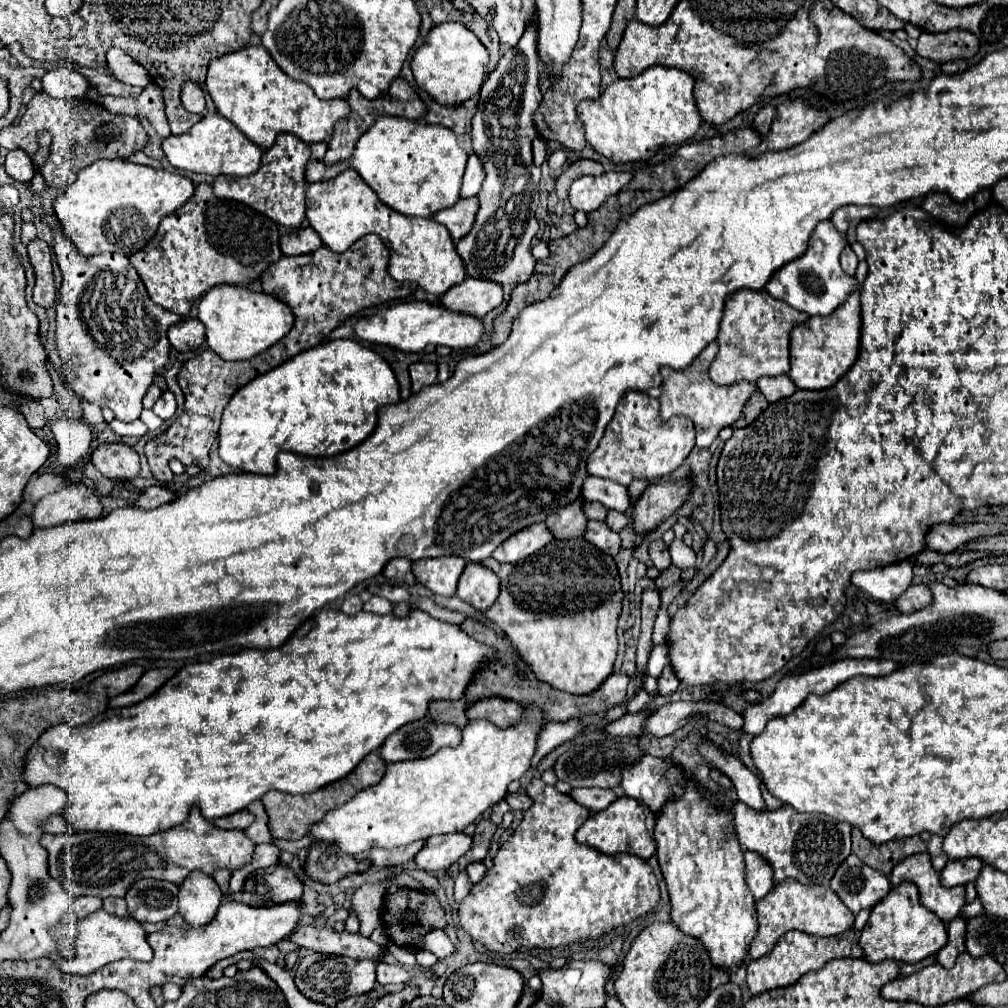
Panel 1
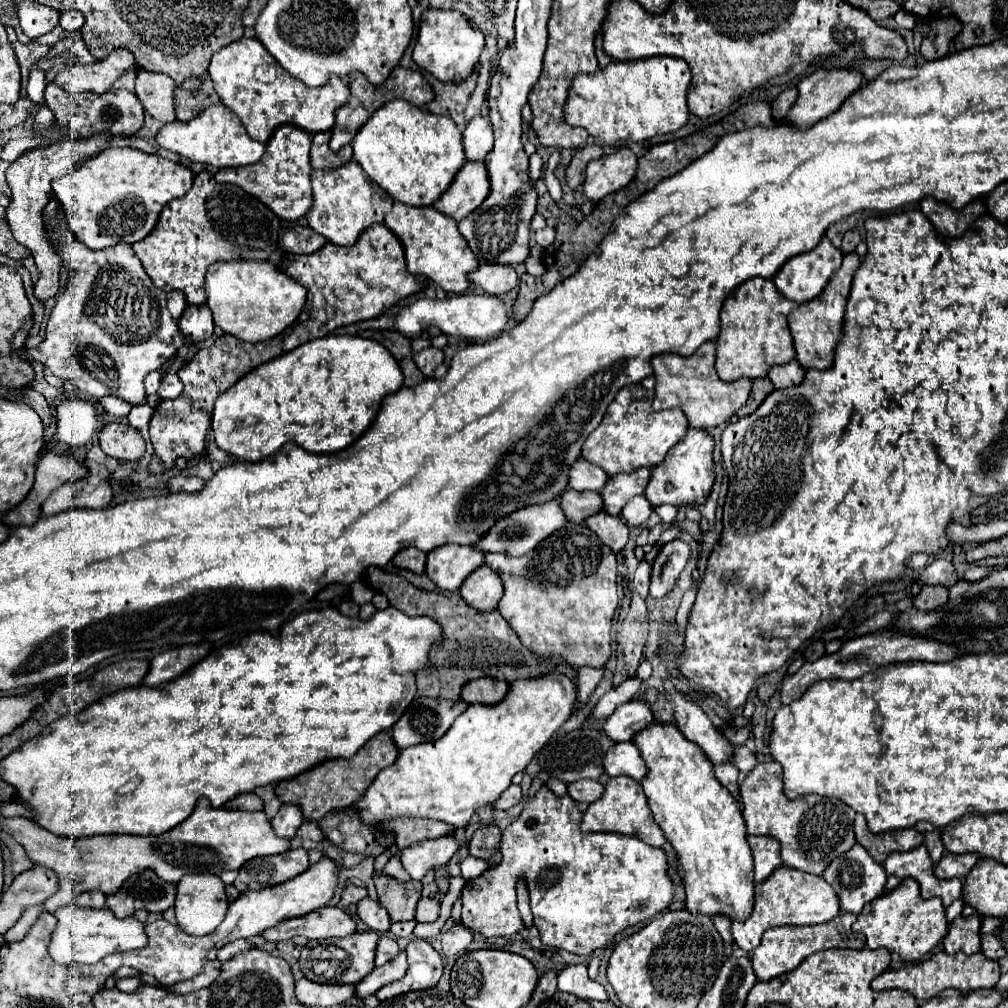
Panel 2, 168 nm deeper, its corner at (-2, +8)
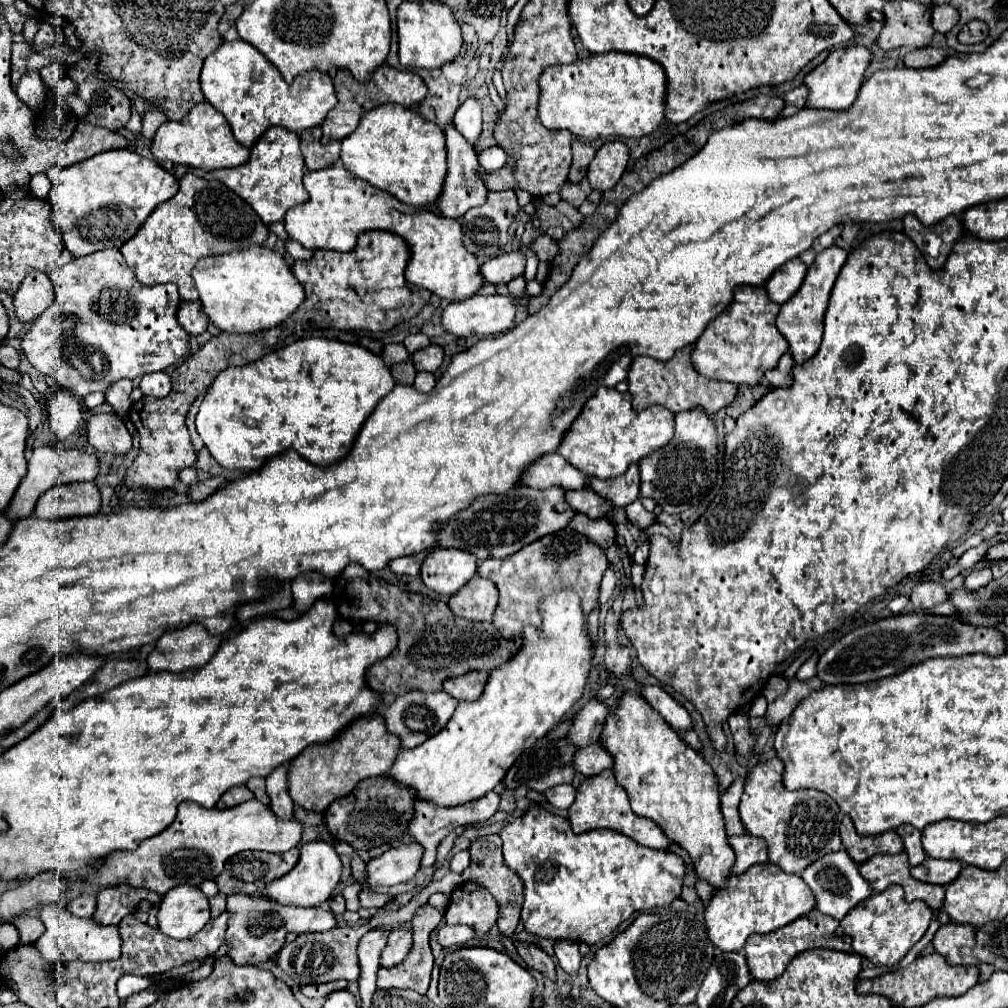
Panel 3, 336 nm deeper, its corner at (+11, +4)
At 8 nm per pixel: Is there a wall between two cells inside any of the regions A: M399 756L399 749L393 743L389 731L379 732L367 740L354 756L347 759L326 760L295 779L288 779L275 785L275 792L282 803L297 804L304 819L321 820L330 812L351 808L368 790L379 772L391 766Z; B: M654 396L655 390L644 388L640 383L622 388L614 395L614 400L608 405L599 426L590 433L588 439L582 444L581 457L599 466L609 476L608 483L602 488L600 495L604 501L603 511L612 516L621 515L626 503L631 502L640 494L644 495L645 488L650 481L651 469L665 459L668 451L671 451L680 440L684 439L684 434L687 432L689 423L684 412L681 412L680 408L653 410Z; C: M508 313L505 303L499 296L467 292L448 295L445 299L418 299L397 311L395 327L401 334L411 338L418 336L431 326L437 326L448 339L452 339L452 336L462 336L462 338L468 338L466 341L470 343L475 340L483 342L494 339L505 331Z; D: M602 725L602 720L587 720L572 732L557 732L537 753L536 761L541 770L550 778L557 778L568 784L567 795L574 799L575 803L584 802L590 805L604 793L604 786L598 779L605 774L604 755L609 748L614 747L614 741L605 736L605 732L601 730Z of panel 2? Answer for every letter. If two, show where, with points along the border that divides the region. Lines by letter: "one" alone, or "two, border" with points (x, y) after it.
A: one
B: two, border (650, 469), (645, 466), (638, 467), (627, 473), (620, 472), (609, 477)
C: one
D: two, border (597, 781), (595, 779), (582, 778), (568, 784)

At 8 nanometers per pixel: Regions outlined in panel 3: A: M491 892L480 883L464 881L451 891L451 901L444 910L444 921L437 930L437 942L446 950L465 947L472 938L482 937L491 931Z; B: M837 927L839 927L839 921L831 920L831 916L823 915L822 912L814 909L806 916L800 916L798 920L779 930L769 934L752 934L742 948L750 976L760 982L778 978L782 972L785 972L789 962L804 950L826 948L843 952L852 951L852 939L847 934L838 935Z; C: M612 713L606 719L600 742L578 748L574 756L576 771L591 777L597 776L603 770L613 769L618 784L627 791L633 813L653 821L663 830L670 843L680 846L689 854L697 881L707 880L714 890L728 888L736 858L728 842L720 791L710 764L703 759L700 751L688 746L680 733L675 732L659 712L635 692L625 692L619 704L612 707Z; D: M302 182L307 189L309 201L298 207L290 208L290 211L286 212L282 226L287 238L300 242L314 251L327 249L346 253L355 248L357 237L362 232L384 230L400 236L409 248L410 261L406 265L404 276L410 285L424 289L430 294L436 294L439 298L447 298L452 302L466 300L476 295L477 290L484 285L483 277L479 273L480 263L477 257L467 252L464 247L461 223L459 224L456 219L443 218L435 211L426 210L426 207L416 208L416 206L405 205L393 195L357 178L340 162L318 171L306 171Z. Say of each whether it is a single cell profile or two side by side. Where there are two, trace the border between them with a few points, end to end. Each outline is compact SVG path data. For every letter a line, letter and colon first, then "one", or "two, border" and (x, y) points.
A: two, border (443, 922), (468, 925), (476, 936)
B: one
C: two, border (599, 742), (612, 757), (613, 768)
D: one

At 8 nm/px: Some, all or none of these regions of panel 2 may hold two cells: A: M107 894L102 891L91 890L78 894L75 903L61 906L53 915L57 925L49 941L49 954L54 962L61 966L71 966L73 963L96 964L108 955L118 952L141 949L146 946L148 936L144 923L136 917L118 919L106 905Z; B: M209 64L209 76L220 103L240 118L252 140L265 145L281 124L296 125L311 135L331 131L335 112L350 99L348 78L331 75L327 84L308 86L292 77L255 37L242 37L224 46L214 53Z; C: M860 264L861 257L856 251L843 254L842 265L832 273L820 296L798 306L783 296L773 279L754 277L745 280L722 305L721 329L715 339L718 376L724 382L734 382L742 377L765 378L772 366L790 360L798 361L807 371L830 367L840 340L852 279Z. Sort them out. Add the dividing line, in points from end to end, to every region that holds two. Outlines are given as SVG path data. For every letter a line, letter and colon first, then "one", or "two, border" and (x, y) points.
A: two, border (75, 903), (86, 907), (104, 907)
B: one
C: two, border (797, 307), (787, 316), (787, 323), (795, 349), (795, 359)

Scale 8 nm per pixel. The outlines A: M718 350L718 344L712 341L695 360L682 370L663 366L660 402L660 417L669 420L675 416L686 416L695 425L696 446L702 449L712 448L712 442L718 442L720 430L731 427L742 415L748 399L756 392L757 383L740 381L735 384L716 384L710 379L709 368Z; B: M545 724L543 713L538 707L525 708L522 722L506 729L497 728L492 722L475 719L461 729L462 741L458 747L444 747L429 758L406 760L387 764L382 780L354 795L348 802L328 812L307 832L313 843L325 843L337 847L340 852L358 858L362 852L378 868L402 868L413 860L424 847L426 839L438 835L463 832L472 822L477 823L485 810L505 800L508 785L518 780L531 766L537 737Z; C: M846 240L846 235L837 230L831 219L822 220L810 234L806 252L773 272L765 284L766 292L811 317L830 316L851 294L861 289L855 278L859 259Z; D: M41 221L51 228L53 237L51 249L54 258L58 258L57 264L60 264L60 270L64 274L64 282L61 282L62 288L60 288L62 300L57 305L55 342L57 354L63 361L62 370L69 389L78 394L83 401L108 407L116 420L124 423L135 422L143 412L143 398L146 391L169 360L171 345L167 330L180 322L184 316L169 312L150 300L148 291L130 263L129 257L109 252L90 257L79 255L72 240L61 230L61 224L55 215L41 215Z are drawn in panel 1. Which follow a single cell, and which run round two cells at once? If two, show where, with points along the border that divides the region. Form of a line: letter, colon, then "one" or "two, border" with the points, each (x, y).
A: one
B: two, border (424, 841), (419, 839), (390, 849), (370, 848), (365, 854)
C: two, border (847, 244), (840, 252), (839, 263), (845, 273), (854, 276)
D: one

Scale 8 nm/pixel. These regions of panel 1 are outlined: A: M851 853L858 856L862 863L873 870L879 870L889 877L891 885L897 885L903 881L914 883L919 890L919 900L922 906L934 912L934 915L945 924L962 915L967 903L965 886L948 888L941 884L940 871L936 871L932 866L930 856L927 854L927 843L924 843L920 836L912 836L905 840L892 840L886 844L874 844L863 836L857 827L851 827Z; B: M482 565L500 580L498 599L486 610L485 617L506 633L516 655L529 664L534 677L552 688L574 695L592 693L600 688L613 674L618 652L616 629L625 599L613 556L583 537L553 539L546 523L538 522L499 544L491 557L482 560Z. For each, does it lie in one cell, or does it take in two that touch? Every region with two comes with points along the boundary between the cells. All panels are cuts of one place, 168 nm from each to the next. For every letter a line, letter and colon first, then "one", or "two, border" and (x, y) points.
A: two, border (926, 852), (914, 853), (902, 859), (891, 870), (889, 877)
B: two, border (552, 539), (538, 551), (527, 555), (517, 562), (501, 563), (490, 557)

